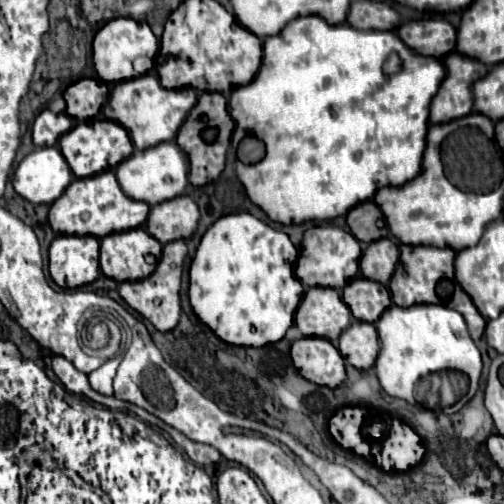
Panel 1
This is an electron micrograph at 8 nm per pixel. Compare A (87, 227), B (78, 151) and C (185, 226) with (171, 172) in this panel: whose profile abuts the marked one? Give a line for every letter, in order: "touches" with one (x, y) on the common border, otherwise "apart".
A: touches (127, 194)
B: touches (124, 160)
C: touches (168, 197)

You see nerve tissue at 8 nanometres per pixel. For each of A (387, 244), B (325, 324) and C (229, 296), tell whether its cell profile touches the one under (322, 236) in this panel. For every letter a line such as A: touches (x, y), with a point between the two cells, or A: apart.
A: touches (358, 263)
B: touches (324, 286)
C: touches (294, 269)

